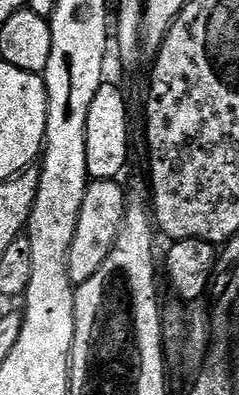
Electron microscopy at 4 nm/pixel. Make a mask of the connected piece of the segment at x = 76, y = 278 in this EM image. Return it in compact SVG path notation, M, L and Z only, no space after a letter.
M91 180L88 183L67 263L67 273L71 276L71 283L76 286L89 282L89 278L101 270L101 262L109 258L109 250L113 250L117 242L128 205L127 192L121 185L119 180Z

